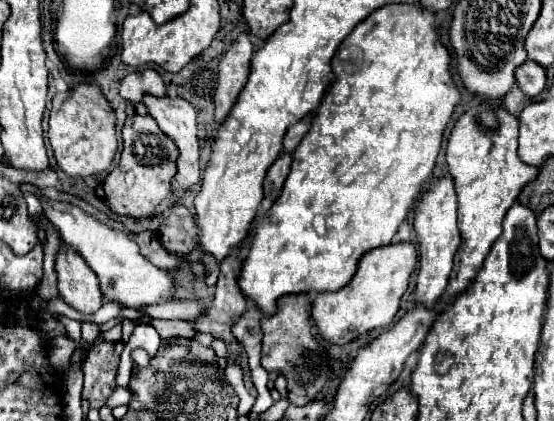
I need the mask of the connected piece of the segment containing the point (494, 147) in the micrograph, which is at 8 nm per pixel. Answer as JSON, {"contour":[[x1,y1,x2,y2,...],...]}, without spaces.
{"contour":[[481,102,469,108,455,124,449,142,447,142,447,164,449,174,455,182,457,202,459,202,459,230,461,230,461,248,455,254,455,268,449,280,449,286,439,304,447,304,457,290,463,290,471,282,473,274,481,268,491,244,501,236,501,222,505,212,515,204,521,190,537,178,537,168,521,162,517,156,517,130,519,118,511,114,505,106,493,108,497,118,497,128,487,130,481,124,481,114,489,112,491,106]]}

